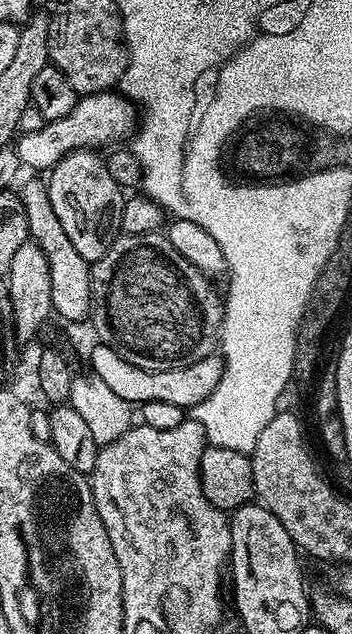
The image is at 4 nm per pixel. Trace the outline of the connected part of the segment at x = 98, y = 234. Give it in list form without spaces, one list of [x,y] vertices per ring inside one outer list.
[[[93,148],[77,149],[68,155],[64,155],[54,164],[54,168],[48,173],[48,195],[52,195],[52,208],[56,210],[56,216],[60,224],[68,234],[68,239],[80,255],[88,262],[99,261],[110,250],[110,244],[119,236],[122,227],[122,203],[124,200],[123,186],[108,171],[103,154]]]

